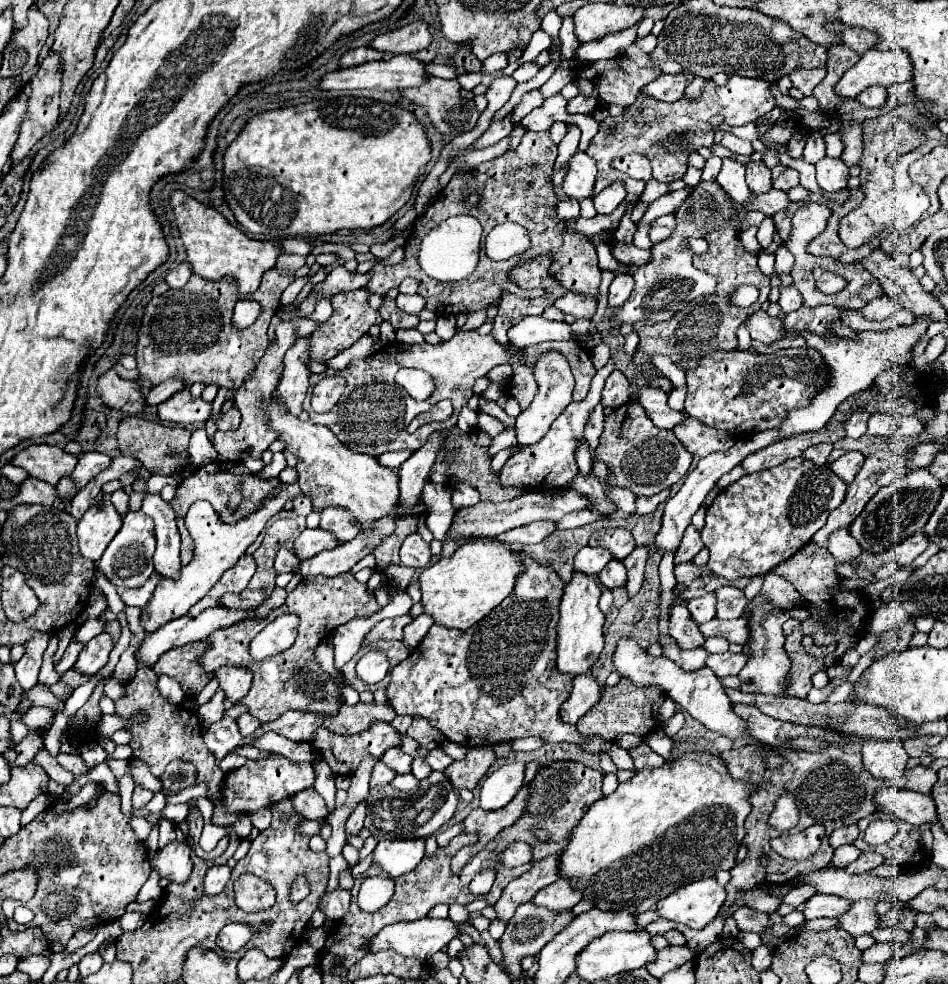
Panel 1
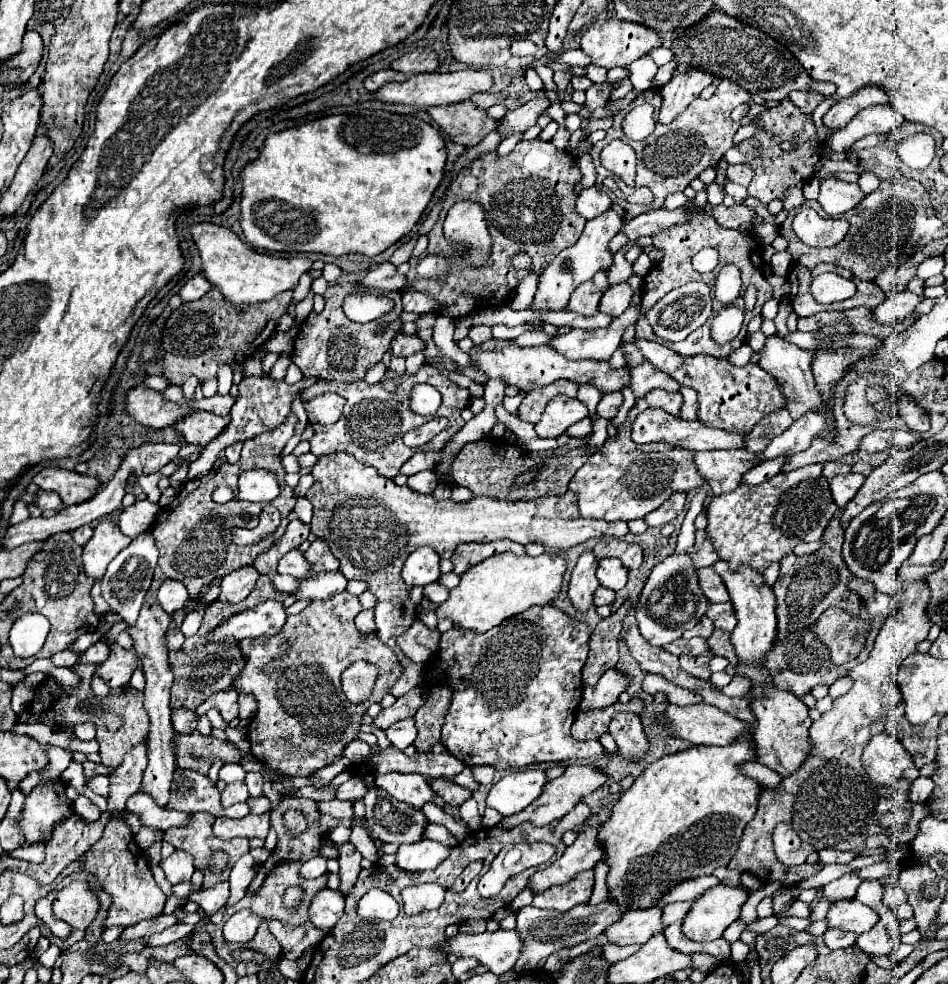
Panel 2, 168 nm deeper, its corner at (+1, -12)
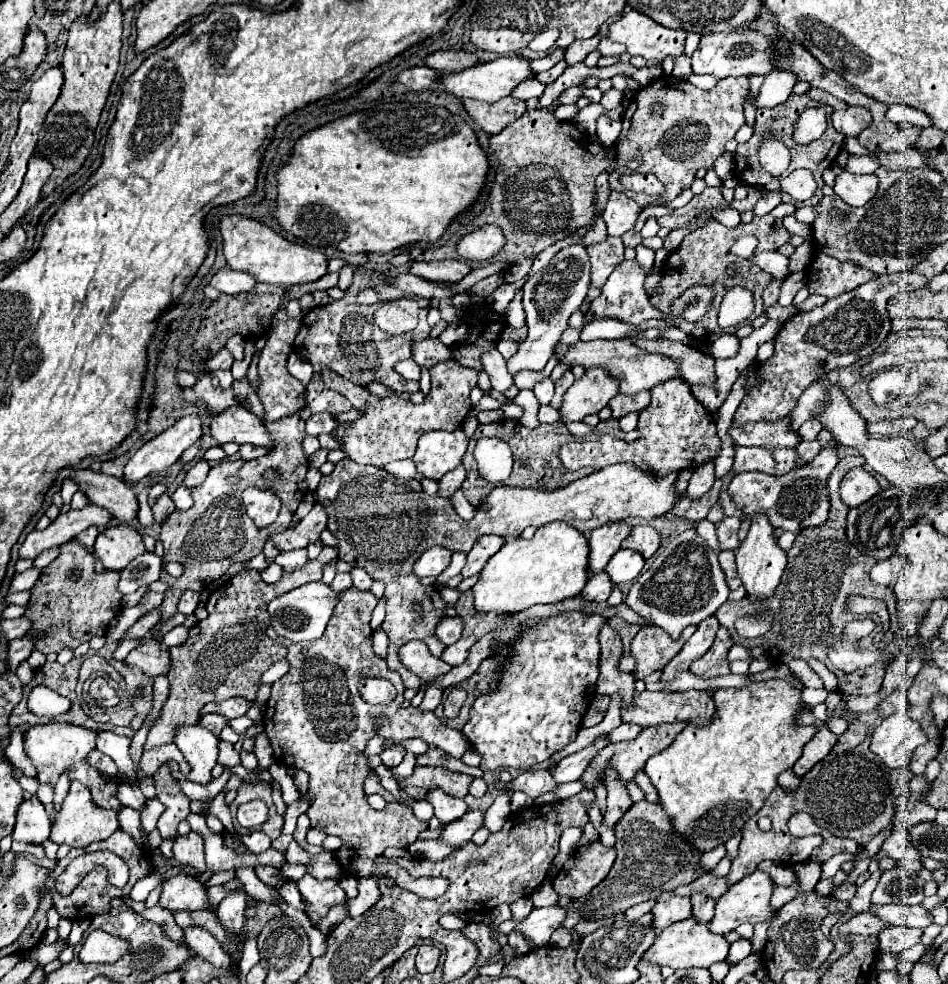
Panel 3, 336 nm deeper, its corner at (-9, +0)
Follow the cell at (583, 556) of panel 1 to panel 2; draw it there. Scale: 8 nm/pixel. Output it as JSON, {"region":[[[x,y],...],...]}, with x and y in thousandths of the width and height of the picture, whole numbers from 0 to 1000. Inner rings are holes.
{"region":[[[637,567],[631,571],[629,587],[633,589],[635,596],[643,600],[654,600],[662,589],[662,579],[656,575],[652,567]]]}

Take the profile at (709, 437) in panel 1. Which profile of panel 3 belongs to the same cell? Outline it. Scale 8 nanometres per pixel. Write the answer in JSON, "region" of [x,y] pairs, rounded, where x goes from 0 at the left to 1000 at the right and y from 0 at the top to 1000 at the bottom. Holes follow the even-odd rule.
{"region":[[[776,453],[774,463],[774,480],[804,480],[812,484],[825,484],[838,476],[848,474],[850,470],[842,465],[835,455],[787,455]]]}

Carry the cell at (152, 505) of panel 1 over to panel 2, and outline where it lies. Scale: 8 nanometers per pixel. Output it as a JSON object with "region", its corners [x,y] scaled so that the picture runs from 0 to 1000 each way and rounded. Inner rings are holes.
{"region":[[[173,589],[167,598],[167,612],[177,624],[190,620],[198,608],[198,600],[194,593],[188,593],[188,589]]]}

